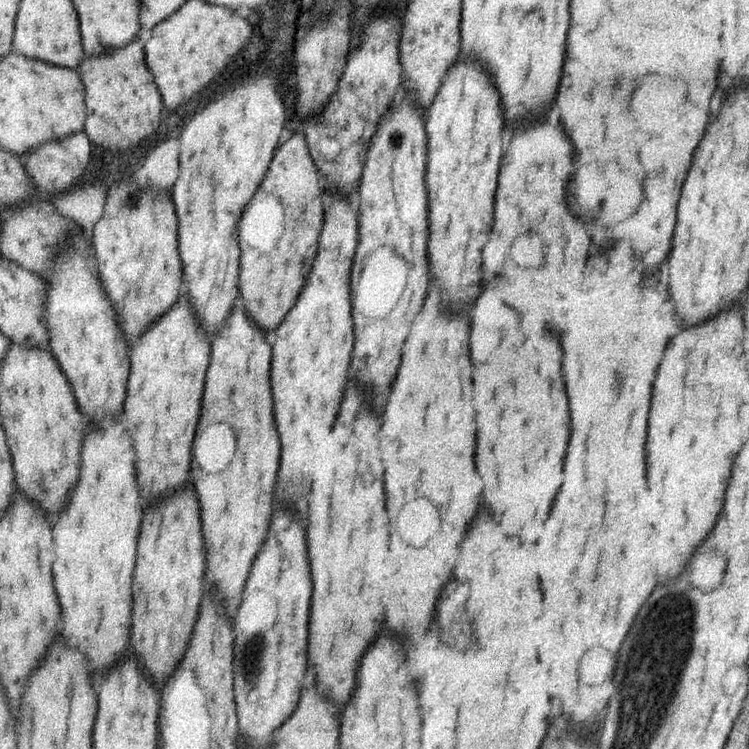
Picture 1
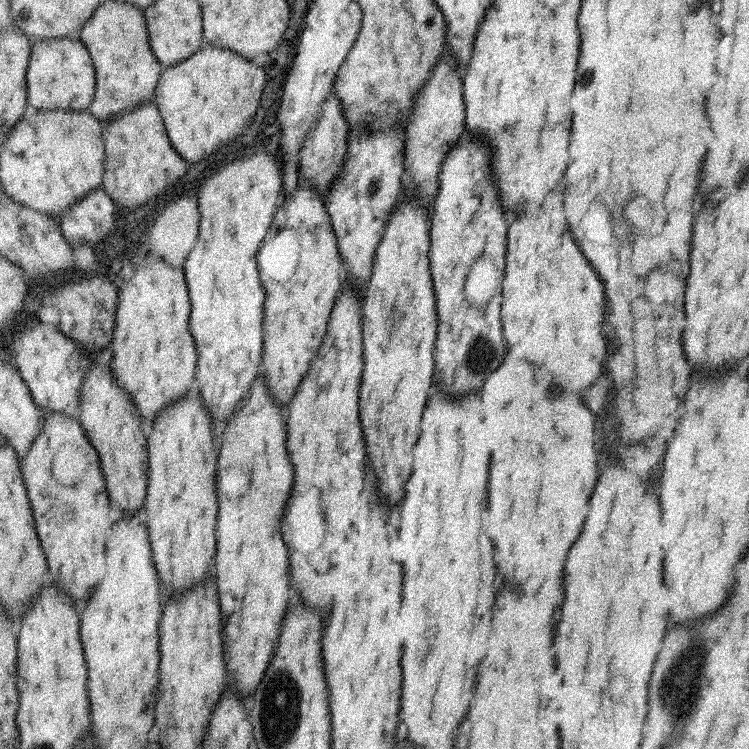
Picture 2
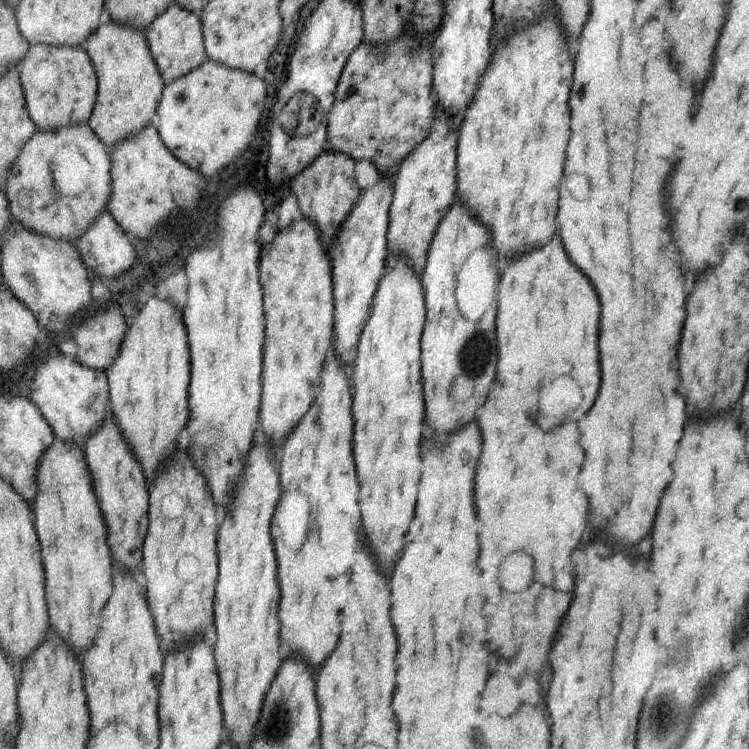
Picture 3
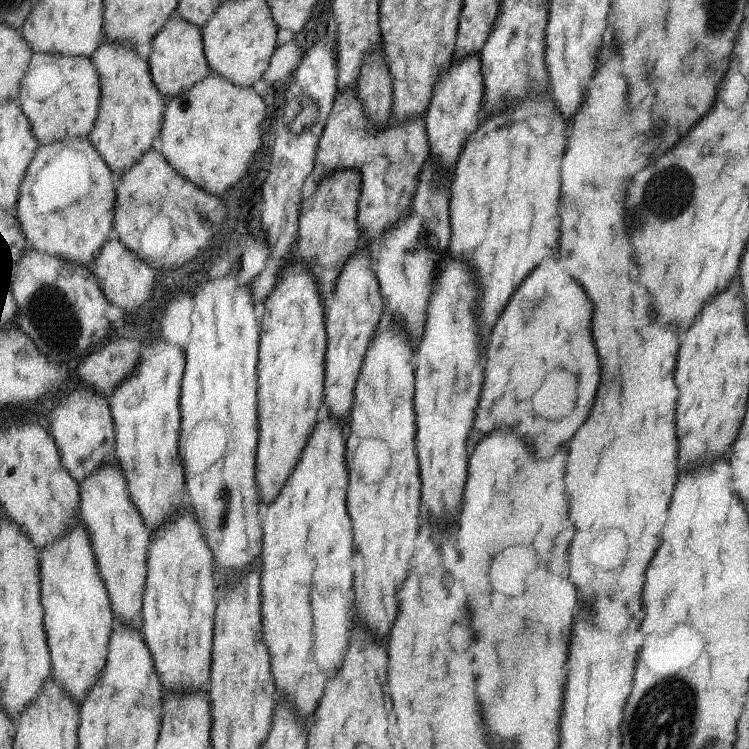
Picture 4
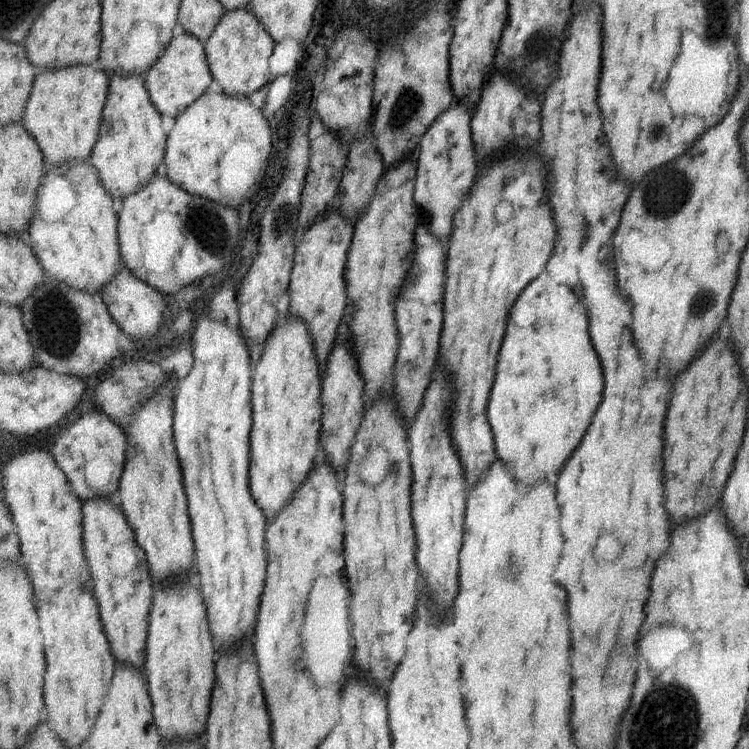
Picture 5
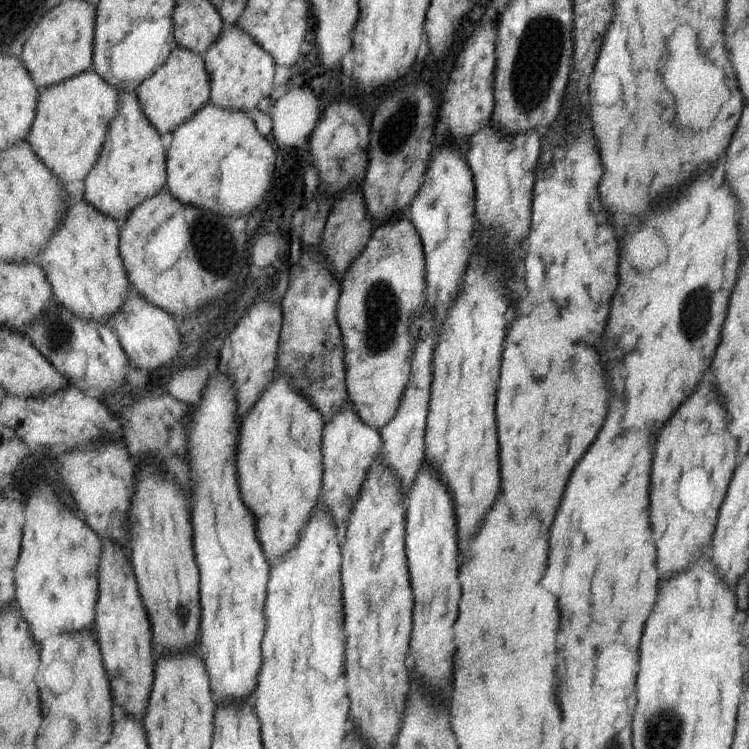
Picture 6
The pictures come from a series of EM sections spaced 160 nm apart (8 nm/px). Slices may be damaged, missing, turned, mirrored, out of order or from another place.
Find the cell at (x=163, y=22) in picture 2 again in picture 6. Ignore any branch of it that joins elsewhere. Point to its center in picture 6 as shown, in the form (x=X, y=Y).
(x=172, y=97)

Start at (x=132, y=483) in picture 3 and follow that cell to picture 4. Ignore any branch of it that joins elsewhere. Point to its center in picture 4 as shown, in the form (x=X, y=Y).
(x=121, y=544)

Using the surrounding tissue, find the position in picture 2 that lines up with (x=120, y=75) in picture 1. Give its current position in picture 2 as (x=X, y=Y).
(x=132, y=112)

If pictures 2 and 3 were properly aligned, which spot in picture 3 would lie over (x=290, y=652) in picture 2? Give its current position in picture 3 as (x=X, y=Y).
(x=290, y=652)

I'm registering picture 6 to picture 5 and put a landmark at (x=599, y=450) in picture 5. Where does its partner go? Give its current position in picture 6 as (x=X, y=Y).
(x=599, y=450)

